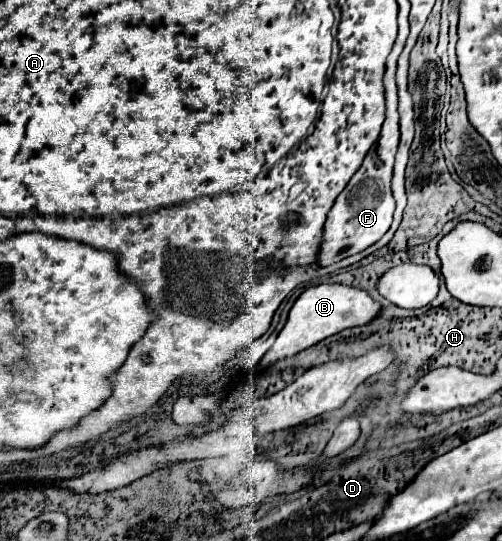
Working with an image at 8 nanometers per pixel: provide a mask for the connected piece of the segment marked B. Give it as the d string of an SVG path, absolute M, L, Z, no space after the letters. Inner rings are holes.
M328 283L310 287L298 297L294 307L290 309L288 321L286 321L284 329L280 331L274 347L260 361L260 371L266 371L280 359L294 357L296 353L306 351L306 349L318 345L320 341L324 341L332 335L338 335L344 329L366 325L366 323L370 323L370 319L378 319L378 315L382 315L382 305L378 301L374 301L362 289L354 289L354 287L346 287L346 285L328 285Z

